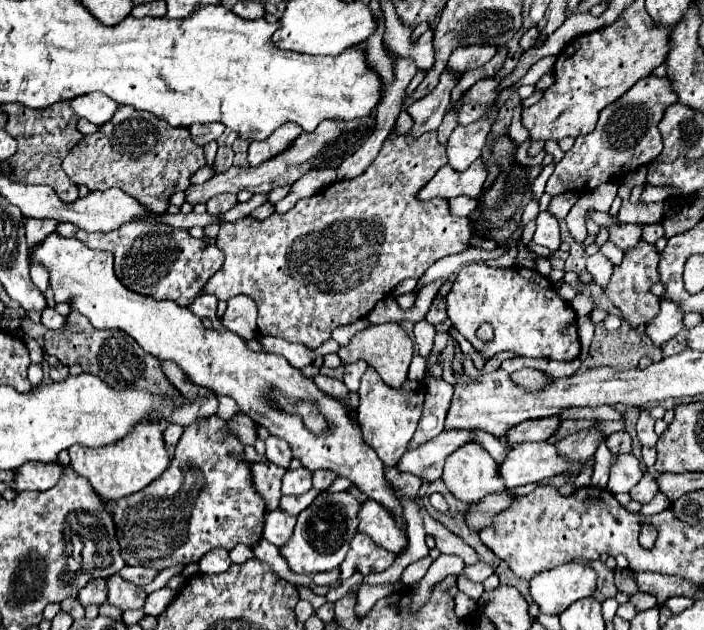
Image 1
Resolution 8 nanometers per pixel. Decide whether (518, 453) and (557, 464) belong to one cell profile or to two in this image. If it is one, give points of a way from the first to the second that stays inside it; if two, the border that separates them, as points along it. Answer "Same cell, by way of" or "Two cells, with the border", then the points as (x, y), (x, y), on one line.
Same cell, by way of (522, 462)

